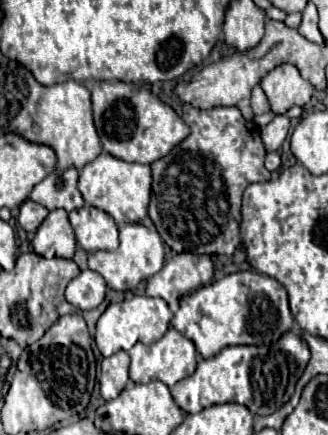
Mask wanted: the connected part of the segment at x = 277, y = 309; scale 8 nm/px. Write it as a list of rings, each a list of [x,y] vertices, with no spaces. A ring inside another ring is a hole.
[[[238,271],[182,297],[172,327],[186,335],[202,357],[214,357],[230,345],[270,345],[292,327],[292,321],[284,285],[256,271]]]

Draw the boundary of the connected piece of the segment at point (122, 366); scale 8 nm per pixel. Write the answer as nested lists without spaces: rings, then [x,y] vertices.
[[[118,351],[112,357],[104,359],[100,369],[100,393],[106,401],[116,399],[120,395],[120,391],[126,387],[128,383],[128,367],[130,367],[130,357],[126,351]]]

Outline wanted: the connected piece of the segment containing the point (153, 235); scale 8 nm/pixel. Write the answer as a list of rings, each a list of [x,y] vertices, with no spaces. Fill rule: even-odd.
[[[128,223],[120,229],[120,247],[116,251],[96,251],[88,257],[88,267],[106,279],[114,291],[134,289],[140,281],[156,275],[164,265],[164,243],[158,231],[146,229],[142,223]]]

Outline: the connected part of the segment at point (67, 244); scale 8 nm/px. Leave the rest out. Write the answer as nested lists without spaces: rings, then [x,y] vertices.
[[[64,209],[50,211],[50,215],[38,227],[32,239],[32,247],[42,257],[64,257],[64,259],[74,257],[78,243],[74,229],[68,221],[68,213]]]

